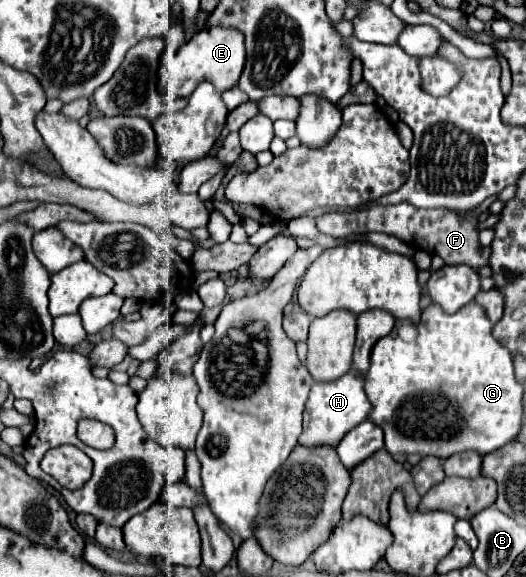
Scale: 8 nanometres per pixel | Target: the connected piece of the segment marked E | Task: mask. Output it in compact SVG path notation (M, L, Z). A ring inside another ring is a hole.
M221 26L199 30L191 40L187 40L177 50L177 54L169 62L165 62L165 56L163 56L159 64L157 74L159 74L159 92L163 98L163 113L172 112L175 109L173 107L176 99L173 98L189 98L191 92L201 82L215 84L219 92L233 88L243 72L243 66L245 66L245 44L243 44L243 34L239 30L221 28Z

